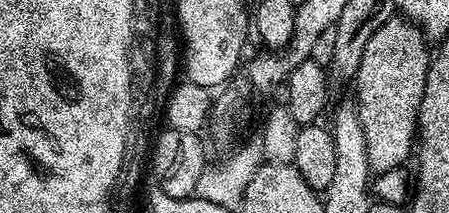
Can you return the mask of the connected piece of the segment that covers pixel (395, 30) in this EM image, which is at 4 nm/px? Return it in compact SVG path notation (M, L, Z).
M392 16L388 22L381 24L381 28L377 28L373 36L369 36L369 44L365 44L365 53L361 55L361 68L357 68L353 79L353 101L361 120L361 132L365 132L367 163L376 175L402 167L410 154L412 157L419 125L419 105L423 99L427 70L431 67L433 57L432 51L427 51L427 46L429 42L424 38L423 31L402 16Z

